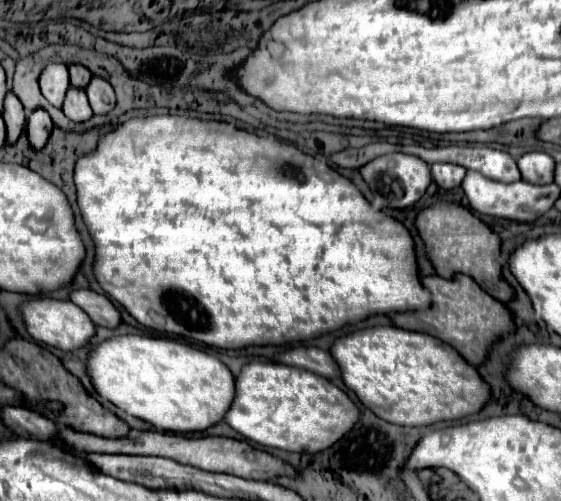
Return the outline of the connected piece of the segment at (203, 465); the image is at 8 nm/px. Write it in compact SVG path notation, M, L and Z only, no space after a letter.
M60 428L60 438L68 444L74 446L76 450L84 452L100 452L100 454L138 454L138 456L162 456L162 458L172 458L176 462L196 466L206 472L222 472L222 474L232 474L240 476L246 480L272 480L278 476L296 476L296 470L282 462L280 458L252 448L248 442L232 440L232 438L216 438L216 436L206 436L206 438L182 438L176 434L160 434L160 432L142 432L142 436L130 436L130 438L102 438L94 434L80 434L74 432L72 428Z

